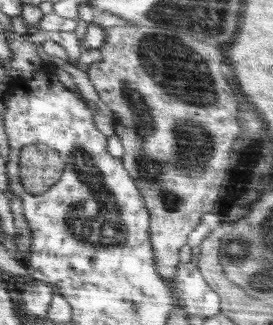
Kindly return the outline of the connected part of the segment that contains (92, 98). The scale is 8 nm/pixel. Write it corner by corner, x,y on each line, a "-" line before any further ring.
43,45
38,46
37,51
44,64
57,66
69,73
73,77
75,85
78,87
82,95
88,99
89,103
93,104
95,108
101,111
104,115
113,118
113,112
98,96
98,93
88,78
88,73
78,69
67,60
48,55
44,50

